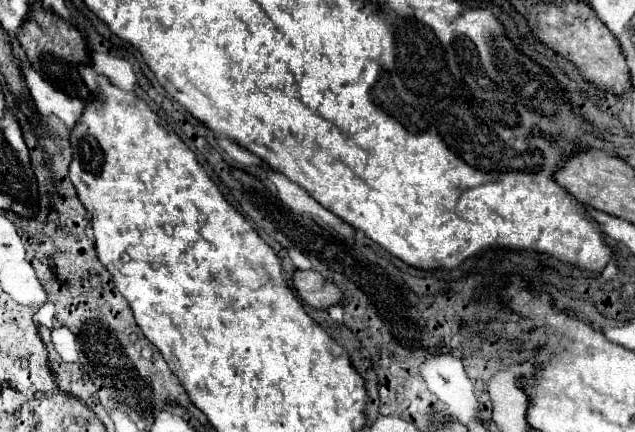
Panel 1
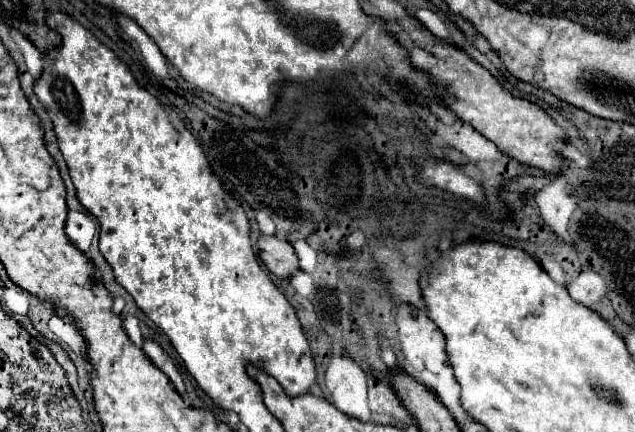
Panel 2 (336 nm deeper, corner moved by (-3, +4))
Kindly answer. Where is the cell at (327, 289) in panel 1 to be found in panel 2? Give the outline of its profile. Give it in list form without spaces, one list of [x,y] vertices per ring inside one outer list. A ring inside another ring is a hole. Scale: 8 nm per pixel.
[[[261,234],[257,244],[259,244],[259,258],[271,274],[287,278],[291,272],[297,270],[297,256],[289,242]]]

